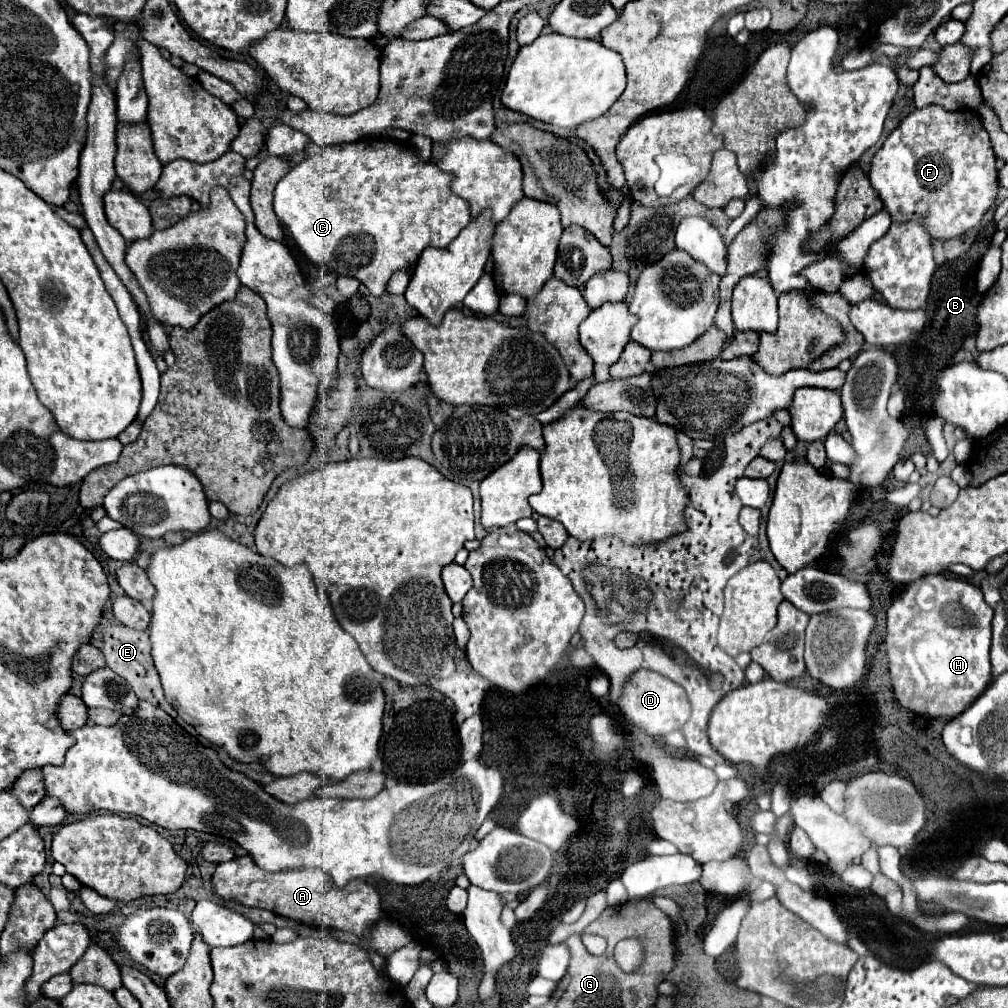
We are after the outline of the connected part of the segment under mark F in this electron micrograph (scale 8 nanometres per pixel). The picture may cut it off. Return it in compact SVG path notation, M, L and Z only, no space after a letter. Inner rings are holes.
M928 106L910 112L900 126L884 140L876 152L870 168L870 180L874 190L880 194L884 208L892 214L894 222L908 222L912 218L926 216L928 232L936 240L948 240L964 234L976 226L988 208L996 200L998 170L994 164L994 152L990 146L988 132L980 126L980 118L972 110L946 112L940 106Z

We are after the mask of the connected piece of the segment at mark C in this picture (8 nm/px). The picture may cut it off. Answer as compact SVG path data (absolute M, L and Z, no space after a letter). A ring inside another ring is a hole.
M366 138L352 144L322 148L310 142L306 152L306 160L296 164L288 176L276 184L276 216L310 260L334 268L340 276L358 278L378 298L386 294L386 284L396 270L414 266L428 246L448 246L472 220L468 202L448 190L452 176L438 170L432 162L420 162L408 144L404 146L390 138Z

